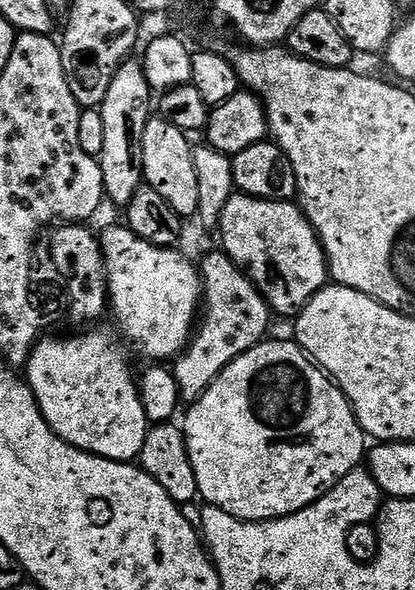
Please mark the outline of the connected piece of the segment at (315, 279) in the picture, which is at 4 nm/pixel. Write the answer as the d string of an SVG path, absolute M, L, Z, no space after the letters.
M236 193L232 195L221 213L217 234L223 238L222 250L255 282L255 287L267 299L267 304L271 306L276 316L294 316L302 311L304 305L323 287L328 286L327 255L323 251L319 235L313 229L313 225L307 219L307 214L303 212L298 202L258 199L252 195Z

